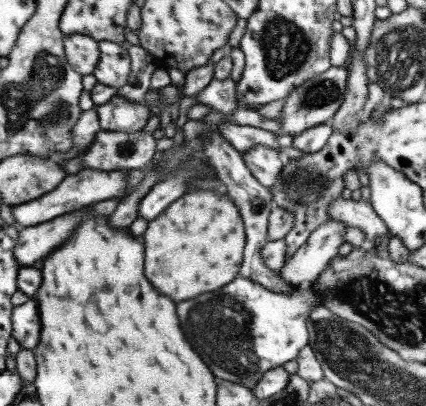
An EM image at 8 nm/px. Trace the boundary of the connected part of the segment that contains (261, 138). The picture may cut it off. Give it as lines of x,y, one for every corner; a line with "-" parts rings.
230,122
222,123
219,130
241,152
256,144
264,144
278,151
281,149
278,141
276,141
278,132
270,132
251,125
238,125

